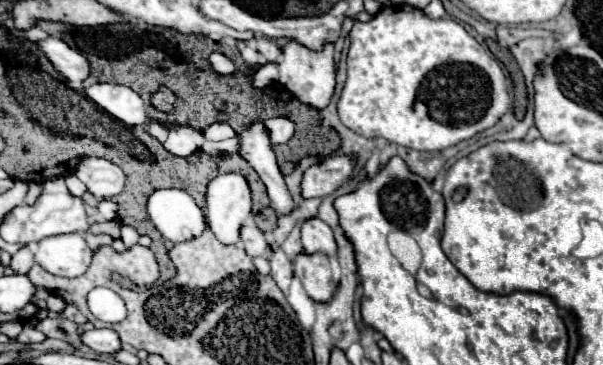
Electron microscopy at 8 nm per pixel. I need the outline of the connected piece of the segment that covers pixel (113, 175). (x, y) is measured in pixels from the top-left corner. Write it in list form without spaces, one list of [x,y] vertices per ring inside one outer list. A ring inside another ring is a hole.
[[[86,157],[80,161],[80,165],[76,167],[76,177],[98,199],[122,193],[126,181],[126,175],[118,165],[110,163],[108,159],[94,159],[94,157]]]

